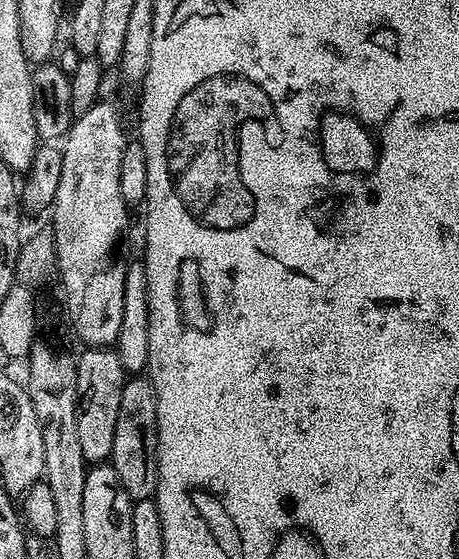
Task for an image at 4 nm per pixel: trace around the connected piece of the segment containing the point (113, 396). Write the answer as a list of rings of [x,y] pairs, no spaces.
[[[85,347],[80,360],[75,361],[76,409],[78,410],[78,442],[84,459],[89,462],[104,462],[112,455],[114,426],[118,426],[118,402],[122,402],[122,386],[126,373],[120,355],[111,347]]]

